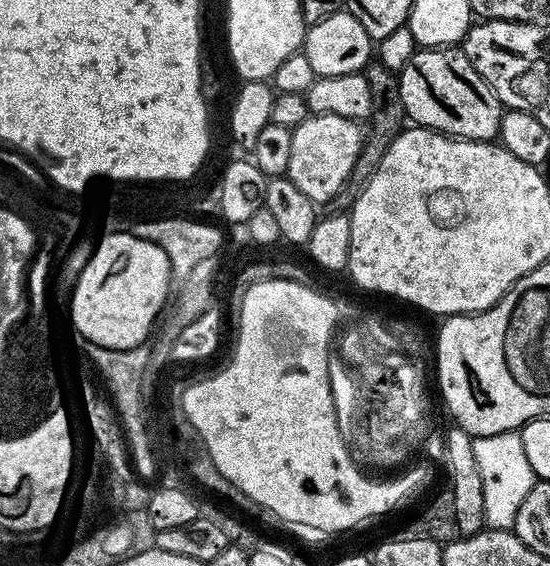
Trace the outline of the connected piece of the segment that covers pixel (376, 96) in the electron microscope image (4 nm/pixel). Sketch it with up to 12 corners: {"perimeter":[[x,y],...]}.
{"perimeter":[[365,70],[371,129],[339,193],[323,205],[348,214],[405,122],[398,76]]}

